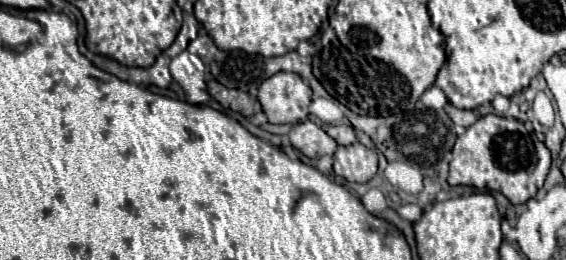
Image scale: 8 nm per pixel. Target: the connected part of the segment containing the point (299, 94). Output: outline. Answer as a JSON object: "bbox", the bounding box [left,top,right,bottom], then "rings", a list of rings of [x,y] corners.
{"bbox":[258,72,312,124],"rings":[[[278,72],[260,84],[258,100],[270,124],[296,124],[308,118],[312,88],[294,72]]]}

